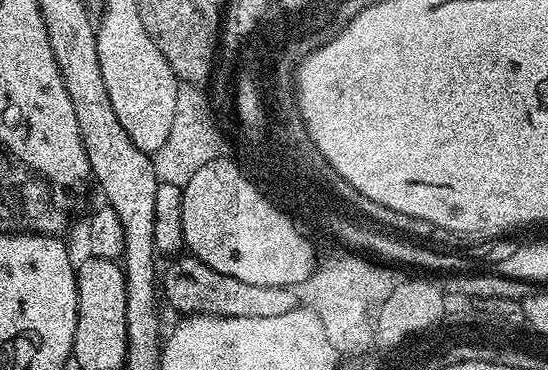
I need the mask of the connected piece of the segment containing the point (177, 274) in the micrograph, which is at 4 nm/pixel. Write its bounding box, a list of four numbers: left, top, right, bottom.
[163,256,293,318]

